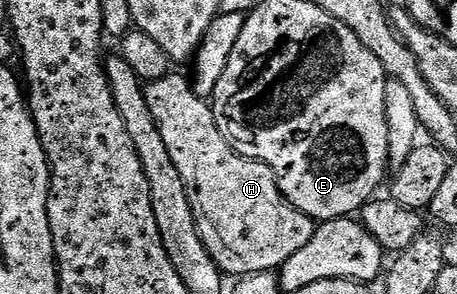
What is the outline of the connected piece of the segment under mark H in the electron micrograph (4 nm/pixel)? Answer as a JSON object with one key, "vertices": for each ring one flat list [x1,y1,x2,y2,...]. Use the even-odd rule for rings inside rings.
{"vertices":[[169,73,161,79,153,79,145,86,144,96,158,125,158,133,162,133,162,141,166,141,170,157,174,165,178,165,178,173,182,173,182,181,194,192,196,227,201,233,206,232,206,249,225,276,243,277,263,271,276,271,286,261,290,261,290,257,294,257,294,253,298,253,298,249,302,249,310,237,314,237,317,220,302,213,284,197,270,165,242,157,229,145,226,137,218,133,209,100,197,96,193,84,187,78,184,80,180,75]]}

